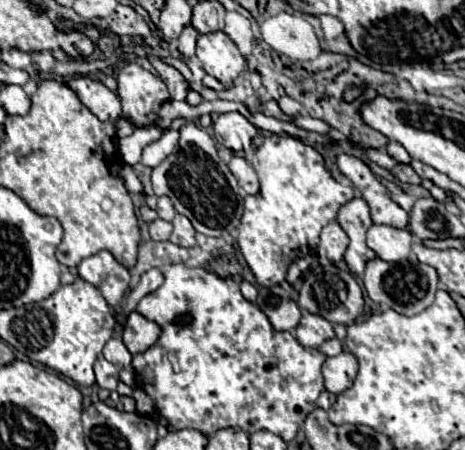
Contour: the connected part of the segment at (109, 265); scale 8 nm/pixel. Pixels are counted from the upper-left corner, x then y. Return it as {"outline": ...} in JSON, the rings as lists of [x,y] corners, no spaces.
{"outline":[[[100,251],[84,259],[78,265],[78,277],[92,283],[110,307],[116,307],[122,301],[130,283],[128,269],[118,265],[108,251]]]}

